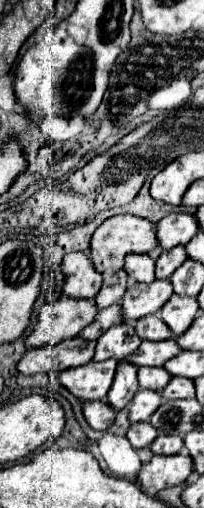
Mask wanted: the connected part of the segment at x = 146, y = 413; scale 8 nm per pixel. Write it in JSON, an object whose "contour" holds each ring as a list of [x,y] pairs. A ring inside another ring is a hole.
{"contour":[[[139,390],[129,404],[129,422],[147,422],[149,416],[159,408],[161,396],[153,390]]]}

